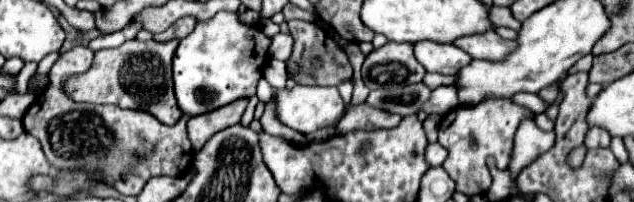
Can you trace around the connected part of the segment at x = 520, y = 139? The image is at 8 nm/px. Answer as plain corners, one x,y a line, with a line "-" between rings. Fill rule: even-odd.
521,120
521,126
517,128
515,134
515,150
513,150
513,160
509,164
511,174
519,174
527,164
531,164
539,154
547,152
555,142
555,132
543,132
535,126
533,120

